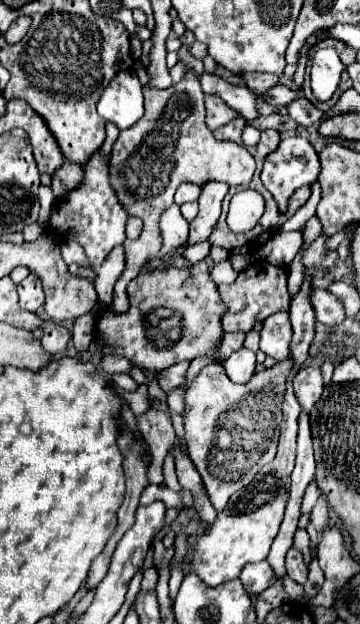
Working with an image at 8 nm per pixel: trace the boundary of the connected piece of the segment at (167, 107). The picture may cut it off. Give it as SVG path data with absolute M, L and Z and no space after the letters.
M191 32L181 36L179 60L189 68L189 74L183 82L173 84L167 90L159 90L153 86L143 86L145 96L145 116L139 124L123 130L113 144L111 164L109 164L109 180L111 188L117 194L119 204L125 208L129 216L143 216L143 232L137 240L125 240L125 258L127 266L123 276L115 284L111 310L115 314L123 314L129 308L127 300L127 284L139 274L145 260L155 256L161 250L161 232L159 232L159 216L171 206L173 194L179 184L191 182L203 186L205 182L219 180L227 184L249 184L255 172L253 156L235 142L217 142L213 132L205 126L205 106L203 106L203 90L199 80L193 76L195 72L203 72L203 62L195 60L189 54L189 44L195 42Z

